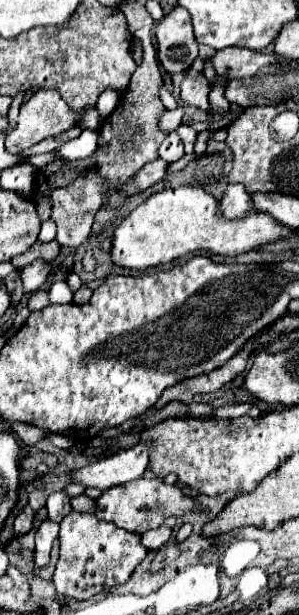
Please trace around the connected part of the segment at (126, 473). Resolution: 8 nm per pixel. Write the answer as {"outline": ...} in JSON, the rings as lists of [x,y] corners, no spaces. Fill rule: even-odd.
{"outline":[[[138,443],[134,449],[114,453],[96,463],[70,471],[70,483],[80,483],[86,489],[108,489],[114,485],[128,483],[132,479],[140,479],[148,467],[148,449]]]}

